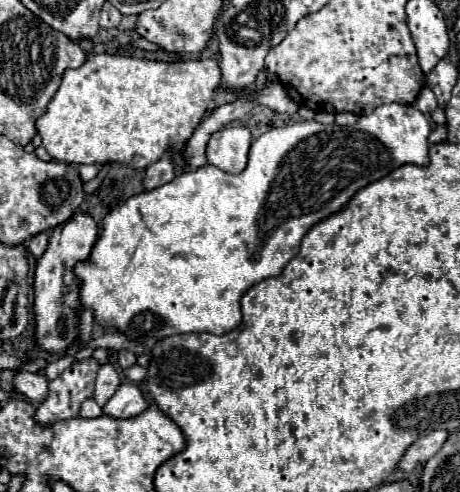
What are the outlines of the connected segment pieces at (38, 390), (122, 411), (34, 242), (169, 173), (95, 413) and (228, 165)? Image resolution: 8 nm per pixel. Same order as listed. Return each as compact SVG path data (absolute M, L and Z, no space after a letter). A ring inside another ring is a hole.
M15 371L15 391L25 395L31 403L39 405L45 397L47 397L47 387L49 383L45 381L45 377L37 375L37 373L23 373L23 371Z
M125 381L117 389L117 393L109 399L109 403L103 407L103 413L117 417L117 419L129 419L129 417L139 415L147 407L149 407L149 403L143 397L141 389L135 383Z
M39 233L37 237L33 237L33 239L29 241L29 251L31 251L31 255L37 257L37 259L43 255L45 247L47 247L47 233Z
M167 153L161 161L147 167L147 173L143 179L143 191L153 191L153 189L173 181L173 177L175 177L175 167L173 167L171 157Z
M87 399L83 405L81 405L81 417L85 419L95 419L95 417L101 417L101 407L93 401L93 399Z
M225 127L213 133L207 143L209 165L215 165L225 173L241 173L247 167L249 147L251 131L247 127Z

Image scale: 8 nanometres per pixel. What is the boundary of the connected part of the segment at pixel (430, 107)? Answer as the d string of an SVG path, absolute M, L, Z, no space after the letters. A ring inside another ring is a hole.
M423 87L423 91L419 93L417 101L415 101L415 107L421 111L421 113L433 113L437 109L437 97L435 93L431 91L431 87Z

